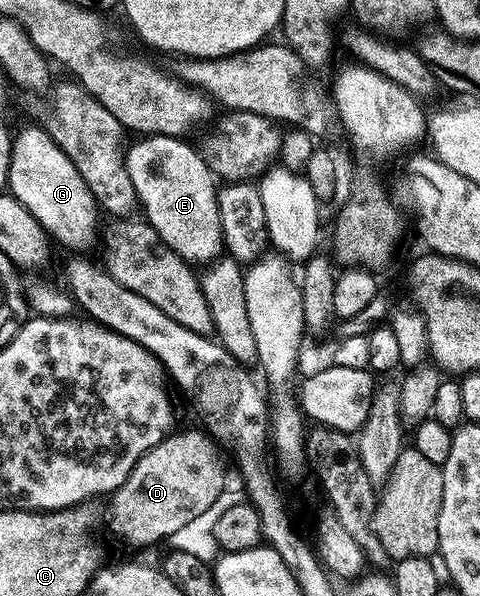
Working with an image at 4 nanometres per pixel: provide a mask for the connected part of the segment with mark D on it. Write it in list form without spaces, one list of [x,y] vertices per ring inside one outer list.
[[[197,429],[169,433],[138,459],[128,480],[111,494],[112,529],[126,544],[156,545],[159,541],[167,542],[174,531],[181,530],[186,523],[206,512],[226,489],[221,450],[207,432]]]

